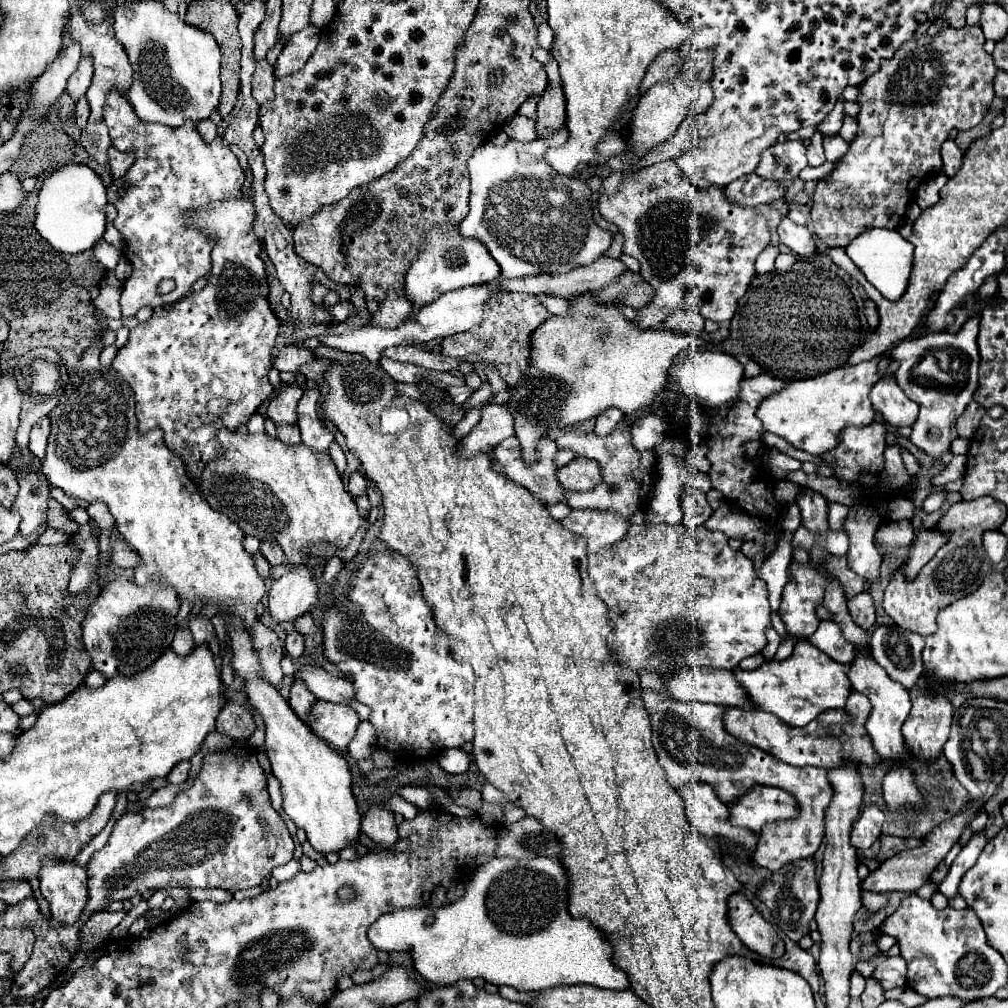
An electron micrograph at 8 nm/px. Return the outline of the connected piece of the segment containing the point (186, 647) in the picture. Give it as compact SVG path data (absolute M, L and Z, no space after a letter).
M177 629L171 647L179 655L189 655L193 651L193 647L195 647L195 641L191 641L191 631L189 629Z

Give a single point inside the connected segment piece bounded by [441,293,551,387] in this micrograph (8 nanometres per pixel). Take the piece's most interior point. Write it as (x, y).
(512, 317)

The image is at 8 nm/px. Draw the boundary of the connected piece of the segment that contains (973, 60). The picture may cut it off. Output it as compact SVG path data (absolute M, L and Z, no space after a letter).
M945 27L935 37L925 35L903 43L895 55L883 61L881 69L873 73L859 87L857 103L861 105L857 115L857 137L851 141L849 151L835 163L835 169L817 181L811 217L813 231L819 241L827 247L847 247L859 233L871 227L897 229L905 219L909 199L915 195L917 187L925 181L927 175L941 173L943 161L939 155L941 143L957 127L957 123L979 125L993 103L993 75L997 73L991 55L983 49L983 31L975 27Z

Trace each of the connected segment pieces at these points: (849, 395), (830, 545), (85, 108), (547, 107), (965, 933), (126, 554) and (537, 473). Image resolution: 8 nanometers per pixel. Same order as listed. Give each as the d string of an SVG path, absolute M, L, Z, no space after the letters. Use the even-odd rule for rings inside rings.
M877 359L859 365L845 365L829 373L803 381L787 381L779 393L765 397L757 409L757 417L765 431L771 431L793 447L811 455L821 455L837 445L839 431L845 427L865 427L873 421L869 389L877 381Z
M829 529L829 533L827 533L823 547L825 547L825 550L829 554L845 556L849 549L848 535L845 532L838 533Z
M81 97L77 101L77 111L75 111L75 123L79 129L83 129L87 125L87 119L89 119L89 105L87 105L87 99Z
M549 83L537 103L537 125L539 137L551 135L555 129L565 125L565 95L561 83Z
M915 893L905 897L897 911L883 921L883 933L895 937L901 947L901 957L907 961L907 981L909 987L915 989L917 993L925 995L927 999L935 997L959 997L961 1001L969 1003L981 997L995 995L997 989L1007 985L1007 963L1003 957L987 943L985 931L981 927L979 917L971 909L953 909L945 907L943 911L937 911L927 899L919 899Z
M117 539L113 543L109 561L111 561L113 567L119 567L119 569L133 569L133 567L137 567L141 563L139 555L123 539Z
M507 437L507 439L501 441L501 443L495 447L495 451L493 451L495 459L503 465L503 473L505 473L511 481L515 481L515 483L523 485L525 489L529 489L535 497L539 497L539 501L541 501L543 505L559 503L559 501L561 501L561 495L563 495L563 487L561 487L559 481L555 479L555 471L557 471L555 463L553 463L553 455L555 455L555 453L557 453L555 441L549 439L549 437L541 437L541 439L539 439L535 465L527 465L527 461L523 461L523 449L519 449L517 437Z

